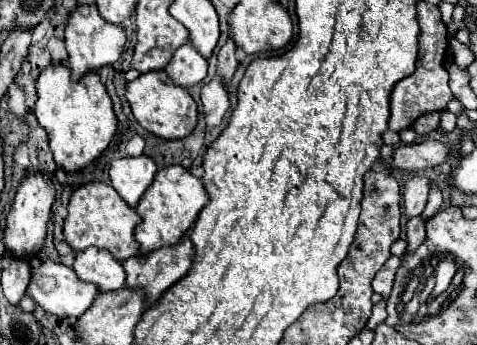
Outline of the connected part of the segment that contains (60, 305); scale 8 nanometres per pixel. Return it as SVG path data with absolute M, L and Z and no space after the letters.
M41 261L37 269L31 273L31 281L27 285L27 295L33 297L33 301L43 307L47 313L59 315L59 317L81 317L87 307L91 307L93 299L97 297L97 289L91 283L79 281L75 271L71 267L65 267L63 263L53 263L53 261Z

